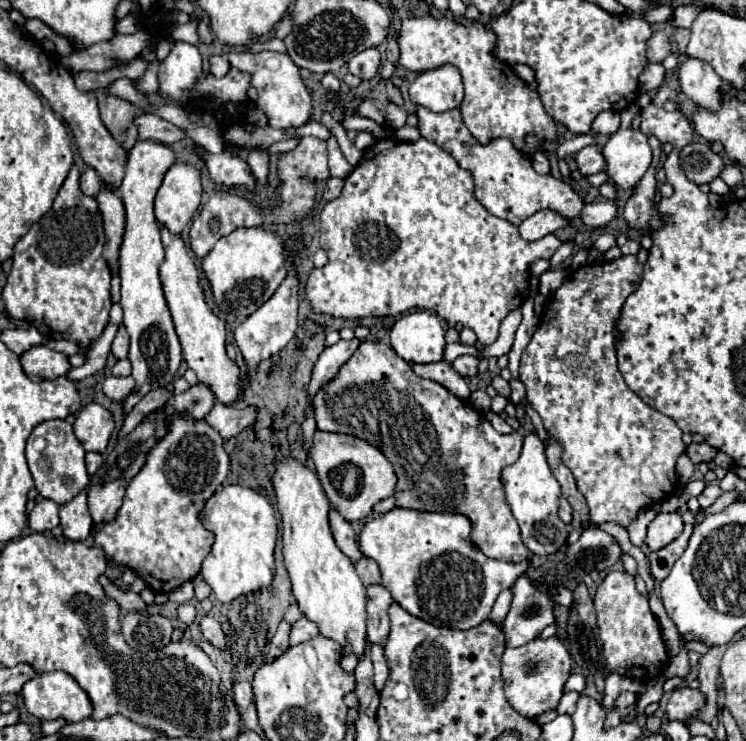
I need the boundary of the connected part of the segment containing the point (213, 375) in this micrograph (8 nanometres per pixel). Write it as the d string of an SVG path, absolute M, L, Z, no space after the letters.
M160 227L162 243L166 249L166 259L160 265L160 277L164 295L174 319L174 327L182 345L182 355L186 365L198 375L198 381L202 385L208 385L216 399L224 405L232 405L240 399L242 393L242 373L238 365L226 355L224 343L226 343L226 327L224 323L208 309L200 283L198 283L198 271L194 267L194 261L190 253L186 251L184 241L178 235L172 235L166 227Z

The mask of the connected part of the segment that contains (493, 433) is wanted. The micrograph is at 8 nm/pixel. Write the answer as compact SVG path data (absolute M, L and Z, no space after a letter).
M360 341L354 355L342 367L342 373L314 399L314 417L320 431L354 435L378 447L396 473L396 507L434 511L434 513L460 513L470 519L470 541L490 559L520 563L528 557L528 549L520 539L518 523L506 503L500 473L506 465L518 461L522 451L522 433L498 433L490 421L478 413L468 401L464 403L436 381L418 377L408 361L402 361L394 349L380 341Z

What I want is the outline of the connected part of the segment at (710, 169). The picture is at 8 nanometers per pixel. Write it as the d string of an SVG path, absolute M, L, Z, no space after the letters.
M690 143L680 151L680 167L684 169L688 181L704 185L720 177L724 161L710 149L708 143Z

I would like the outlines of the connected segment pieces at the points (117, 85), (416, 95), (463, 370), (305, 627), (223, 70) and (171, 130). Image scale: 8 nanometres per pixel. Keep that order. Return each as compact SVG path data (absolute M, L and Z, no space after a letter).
M126 77L112 81L112 83L106 87L106 93L108 93L108 95L114 95L114 97L120 97L120 99L126 99L126 101L130 101L130 103L140 105L140 107L146 109L144 95L138 93L138 91L134 89L134 85L132 85Z
M442 65L436 69L422 71L408 87L410 99L430 111L442 113L454 109L464 99L462 75L454 65Z
M460 355L452 361L452 367L462 375L462 377L472 377L478 373L478 357L474 355Z
M306 617L298 619L296 623L292 623L292 631L290 631L290 645L298 645L304 641L310 641L318 635L318 625L314 625L312 621L308 621Z
M212 55L210 57L210 73L212 75L224 77L228 71L230 71L230 63L224 57L220 57L220 55Z
M144 113L144 115L136 117L134 125L138 127L138 139L142 139L142 141L158 141L158 143L170 145L170 143L186 137L182 133L182 129L178 129L176 125L164 121L162 117L158 117L154 113Z

